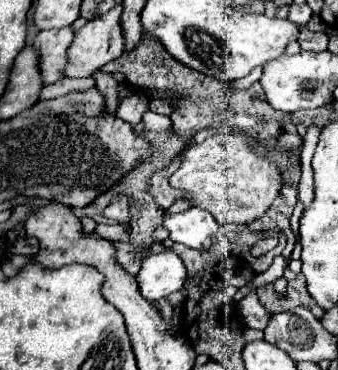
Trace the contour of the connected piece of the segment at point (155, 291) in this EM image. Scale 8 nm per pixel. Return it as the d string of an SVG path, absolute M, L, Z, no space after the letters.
M168 248L160 254L152 254L142 262L140 274L136 276L140 294L154 302L158 298L170 296L176 290L182 290L186 282L184 262Z

